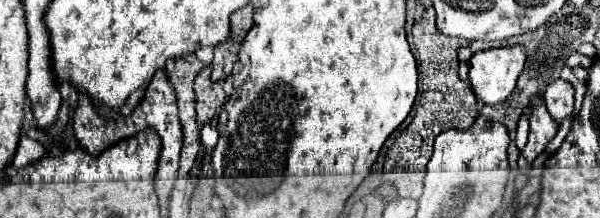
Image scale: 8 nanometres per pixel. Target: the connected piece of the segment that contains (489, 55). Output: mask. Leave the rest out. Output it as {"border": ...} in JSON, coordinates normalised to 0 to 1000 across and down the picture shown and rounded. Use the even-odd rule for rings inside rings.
{"border":[[[868,206],[798,234],[782,271],[782,390],[795,463],[828,482],[858,408],[862,353],[875,298],[875,225]]]}

